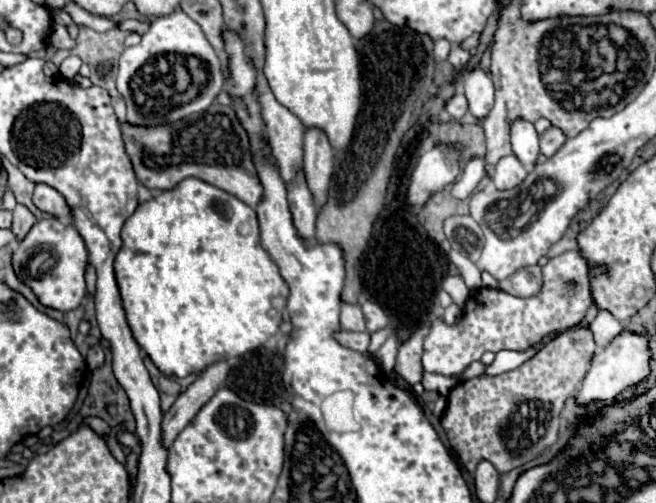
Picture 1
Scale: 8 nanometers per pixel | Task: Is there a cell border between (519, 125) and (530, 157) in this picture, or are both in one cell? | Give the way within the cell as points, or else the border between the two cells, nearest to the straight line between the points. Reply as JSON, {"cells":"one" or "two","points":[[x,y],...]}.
{"cells":"one","points":[[527,156]]}

